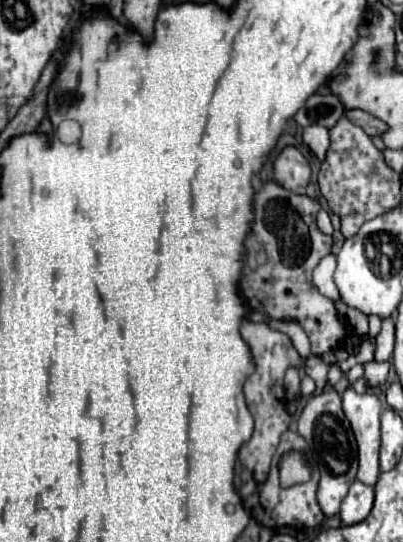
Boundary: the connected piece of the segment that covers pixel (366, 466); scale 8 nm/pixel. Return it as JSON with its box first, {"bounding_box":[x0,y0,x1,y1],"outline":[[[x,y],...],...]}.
{"bounding_box":[342,386,382,486],"outline":[[[348,386],[342,394],[342,408],[358,442],[358,480],[374,486],[380,476],[378,450],[380,450],[380,412],[382,404],[376,394],[358,394]]]}

